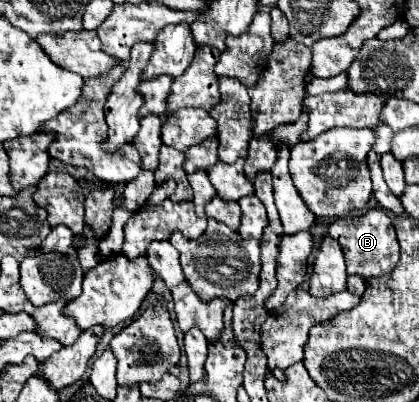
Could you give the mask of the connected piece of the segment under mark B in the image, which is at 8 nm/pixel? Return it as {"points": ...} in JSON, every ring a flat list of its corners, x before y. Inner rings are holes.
{"points":[[373,208,363,216,341,216,329,224,329,234,341,244,347,264,347,274,359,274,365,280,387,274,399,262,399,242,391,218,381,208]]}

